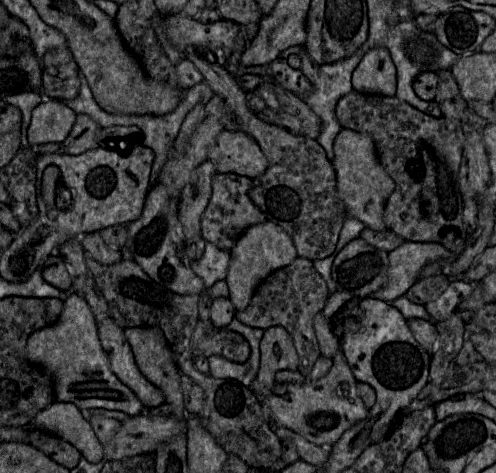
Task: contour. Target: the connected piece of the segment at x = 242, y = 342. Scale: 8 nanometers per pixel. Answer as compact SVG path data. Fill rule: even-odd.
M199 320L191 339L193 358L217 355L242 364L251 353L249 342L241 334L225 328L216 328L211 321Z

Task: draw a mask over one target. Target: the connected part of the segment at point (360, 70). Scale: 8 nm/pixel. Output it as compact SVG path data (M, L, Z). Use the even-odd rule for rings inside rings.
M386 47L369 50L352 73L352 88L361 93L395 96L397 72Z

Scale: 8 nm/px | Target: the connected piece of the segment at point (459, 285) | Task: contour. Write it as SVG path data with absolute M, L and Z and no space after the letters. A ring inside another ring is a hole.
M450 279L445 291L437 299L424 305L433 322L445 321L455 308L471 294L473 285L474 283L466 280Z

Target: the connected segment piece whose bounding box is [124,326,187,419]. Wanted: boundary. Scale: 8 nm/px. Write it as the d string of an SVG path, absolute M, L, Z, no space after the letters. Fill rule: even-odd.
M158 326L132 327L124 329L124 335L132 349L140 372L150 383L163 392L165 402L172 408L172 416L178 419L187 419L180 387L182 374L176 365L173 352L162 329Z

